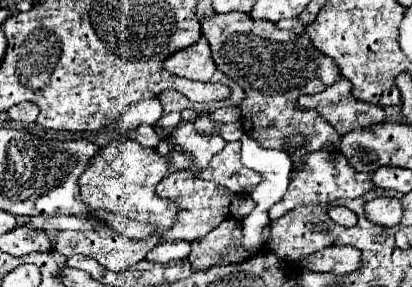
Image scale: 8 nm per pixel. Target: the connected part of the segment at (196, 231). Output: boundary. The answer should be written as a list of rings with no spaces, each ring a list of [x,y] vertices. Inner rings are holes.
[[[186,170],[168,174],[160,182],[156,192],[162,198],[172,198],[172,200],[180,202],[180,206],[182,206],[180,218],[176,220],[176,226],[172,226],[172,230],[164,232],[164,240],[186,240],[186,242],[202,238],[204,234],[208,234],[208,230],[216,228],[222,220],[226,220],[230,216],[229,206],[231,201],[236,196],[224,186],[218,186],[214,182],[208,182],[208,180],[202,180],[198,176],[194,178],[192,172],[186,172]]]

